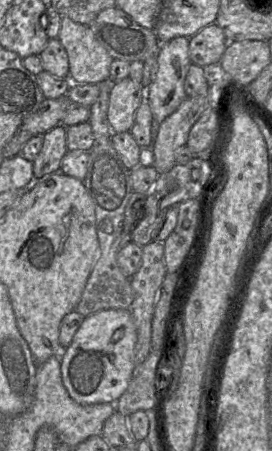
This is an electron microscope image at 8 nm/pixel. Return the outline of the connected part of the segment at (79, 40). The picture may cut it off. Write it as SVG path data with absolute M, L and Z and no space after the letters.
M61 16L58 39L68 55L69 80L75 84L99 84L109 79L110 65L114 60L99 42L89 26L77 23L66 16Z

